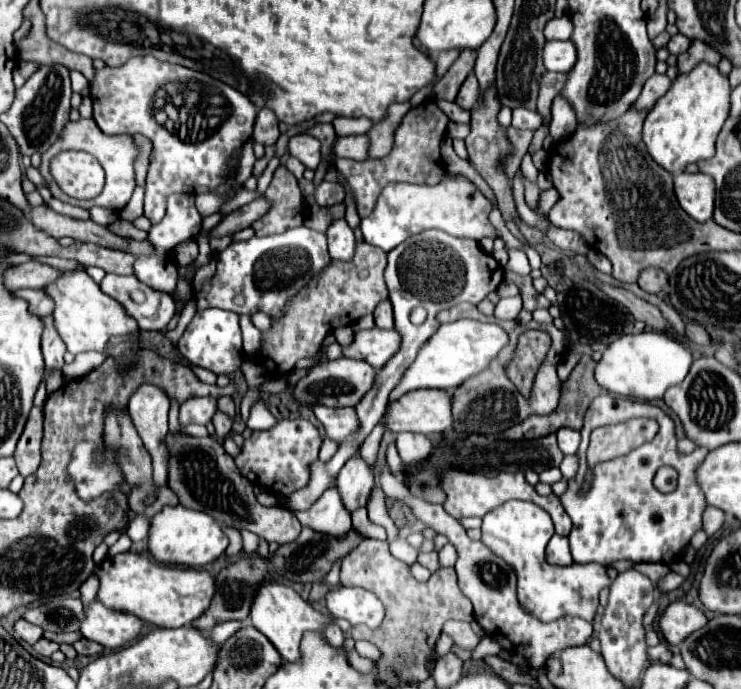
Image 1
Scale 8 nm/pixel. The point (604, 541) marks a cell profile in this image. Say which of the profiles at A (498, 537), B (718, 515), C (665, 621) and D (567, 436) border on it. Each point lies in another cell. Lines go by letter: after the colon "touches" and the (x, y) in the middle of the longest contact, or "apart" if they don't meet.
A: touches (590, 562)
B: touches (702, 516)
C: apart
D: touches (579, 443)

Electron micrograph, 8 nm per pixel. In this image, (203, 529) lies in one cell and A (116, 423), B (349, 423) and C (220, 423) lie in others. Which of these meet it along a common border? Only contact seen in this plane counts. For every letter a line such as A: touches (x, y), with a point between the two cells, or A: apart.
A: touches (161, 508)
B: apart
C: apart

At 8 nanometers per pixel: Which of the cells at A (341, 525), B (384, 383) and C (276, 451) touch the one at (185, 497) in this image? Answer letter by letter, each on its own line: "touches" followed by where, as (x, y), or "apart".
A: touches (297, 519)
B: touches (287, 507)
C: touches (242, 473)

